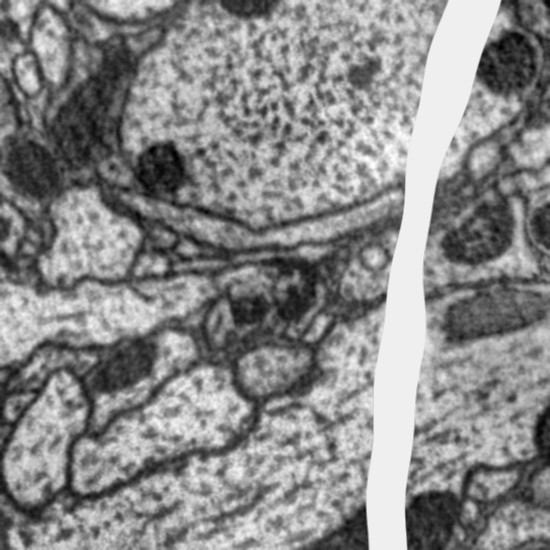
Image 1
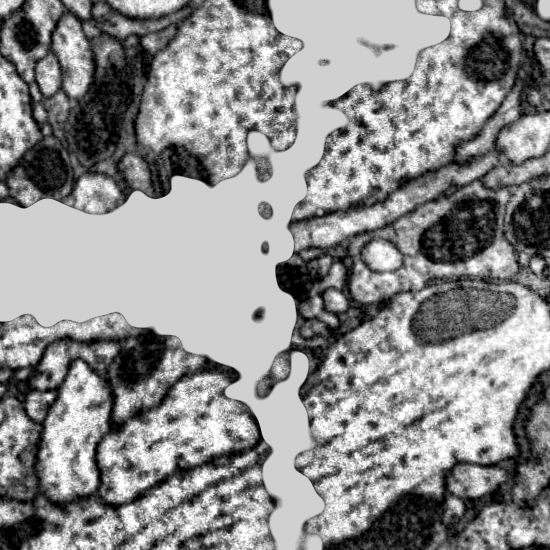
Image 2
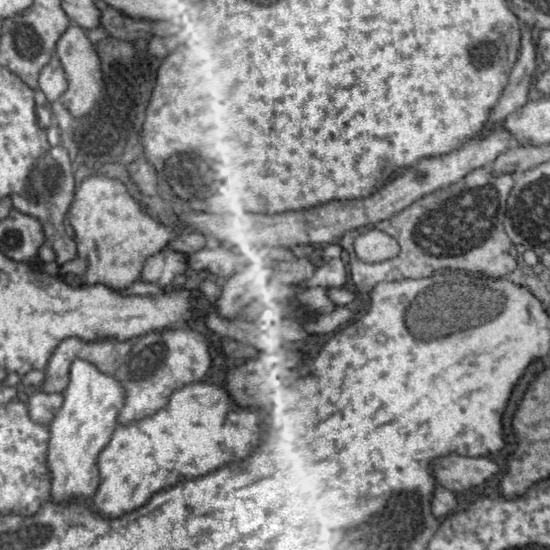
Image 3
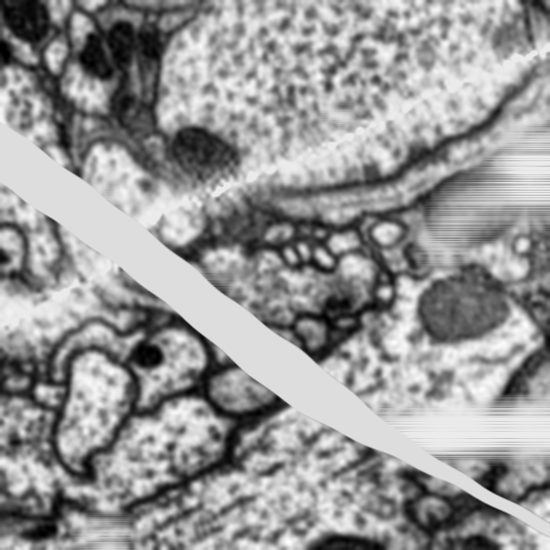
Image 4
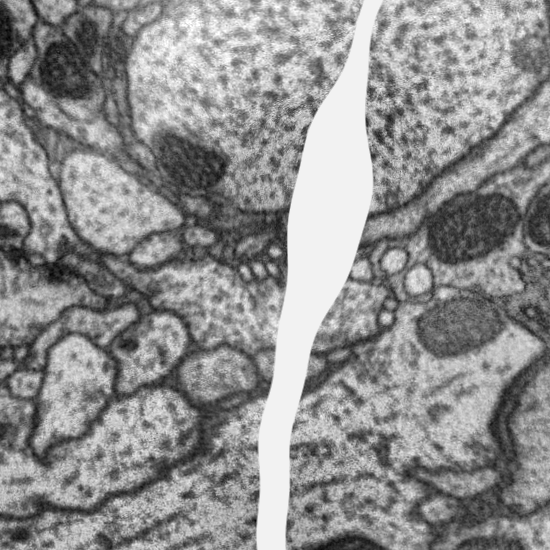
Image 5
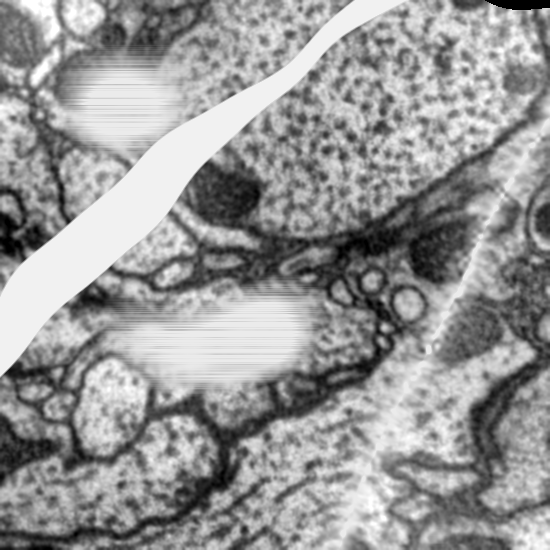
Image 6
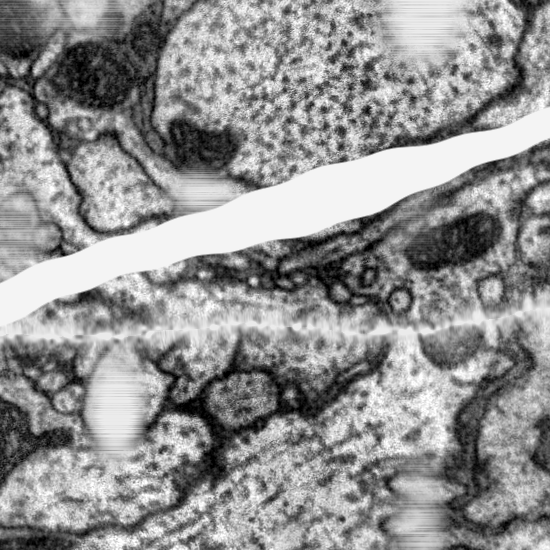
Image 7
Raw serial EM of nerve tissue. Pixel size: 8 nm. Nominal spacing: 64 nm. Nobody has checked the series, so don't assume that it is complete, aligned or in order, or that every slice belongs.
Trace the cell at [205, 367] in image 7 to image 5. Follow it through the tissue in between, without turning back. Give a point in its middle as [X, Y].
[158, 342]

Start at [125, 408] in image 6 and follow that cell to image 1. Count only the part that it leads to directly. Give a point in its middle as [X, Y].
[35, 459]

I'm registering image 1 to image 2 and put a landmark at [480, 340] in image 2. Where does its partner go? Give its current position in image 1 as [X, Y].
[506, 344]

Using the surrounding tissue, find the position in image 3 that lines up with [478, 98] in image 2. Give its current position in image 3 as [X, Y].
[475, 90]

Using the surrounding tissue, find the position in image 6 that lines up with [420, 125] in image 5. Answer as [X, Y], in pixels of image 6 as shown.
[404, 144]

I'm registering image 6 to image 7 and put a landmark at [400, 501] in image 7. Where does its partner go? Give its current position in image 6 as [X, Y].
[400, 487]

